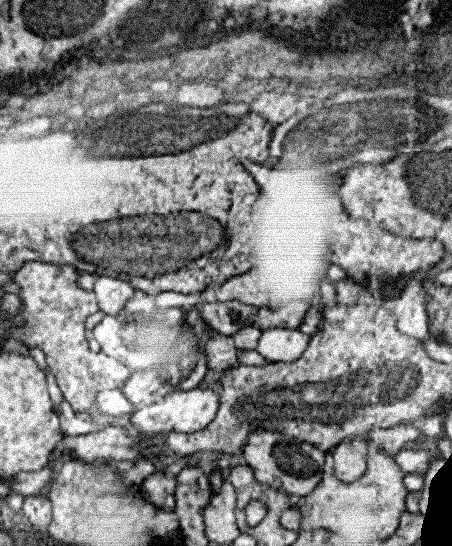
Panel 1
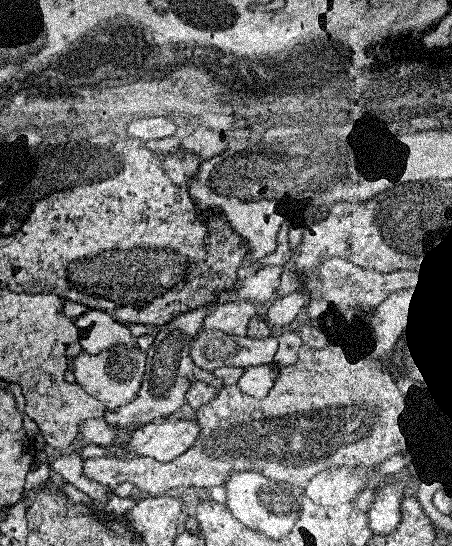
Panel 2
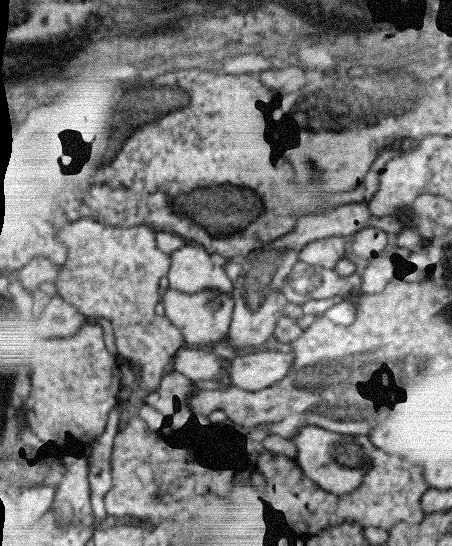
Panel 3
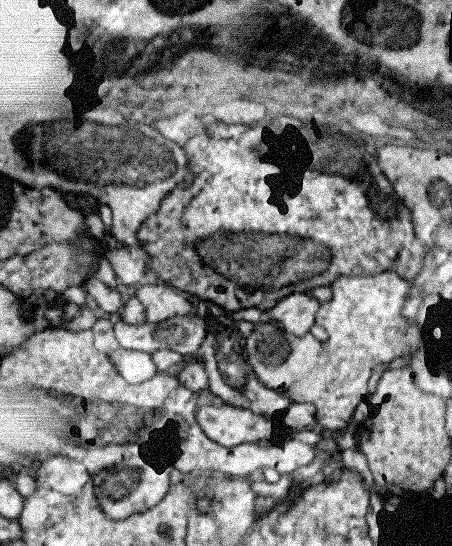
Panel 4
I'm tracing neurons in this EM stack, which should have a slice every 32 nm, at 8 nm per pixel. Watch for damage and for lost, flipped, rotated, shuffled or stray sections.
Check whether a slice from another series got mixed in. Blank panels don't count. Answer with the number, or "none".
none

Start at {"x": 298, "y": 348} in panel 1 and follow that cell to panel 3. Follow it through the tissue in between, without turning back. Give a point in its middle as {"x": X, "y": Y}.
{"x": 342, "y": 314}

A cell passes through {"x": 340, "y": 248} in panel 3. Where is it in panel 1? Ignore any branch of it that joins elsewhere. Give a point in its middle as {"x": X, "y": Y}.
{"x": 251, "y": 289}

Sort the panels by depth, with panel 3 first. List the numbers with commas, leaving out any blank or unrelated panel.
3, 2, 4, 1

